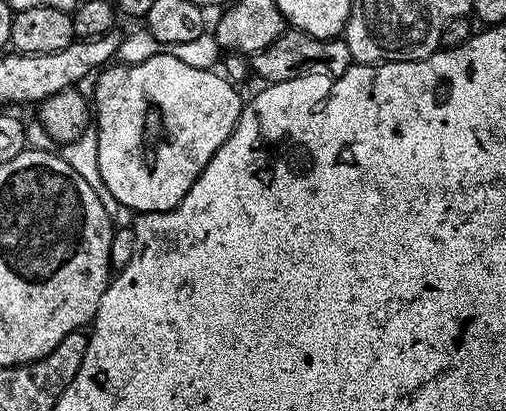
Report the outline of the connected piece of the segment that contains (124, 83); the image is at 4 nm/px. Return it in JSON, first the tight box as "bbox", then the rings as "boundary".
{"bbox":[94,53,242,214],"boundary":[[[160,53],[158,56],[150,56],[150,60],[142,60],[142,64],[112,64],[99,71],[96,82],[96,102],[94,98],[94,133],[98,144],[98,172],[100,173],[100,185],[105,186],[118,200],[118,204],[125,210],[132,210],[136,214],[161,214],[167,210],[173,210],[180,201],[190,192],[190,188],[198,180],[198,176],[210,164],[214,152],[226,144],[226,140],[234,132],[234,128],[240,119],[242,109],[242,97],[235,85],[223,73],[215,69],[203,70],[202,68],[190,68],[190,64],[182,64],[182,60],[174,60],[174,56]]]}

